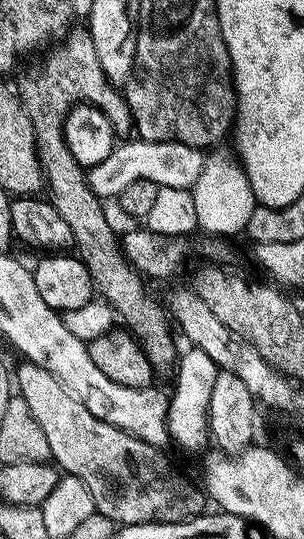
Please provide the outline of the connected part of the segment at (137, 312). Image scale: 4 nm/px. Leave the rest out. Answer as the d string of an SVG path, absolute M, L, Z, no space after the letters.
M83 27L76 29L64 38L57 47L59 49L46 59L39 72L27 73L20 79L19 87L17 86L19 104L26 111L35 131L42 180L47 191L50 191L48 200L59 212L63 223L71 227L73 245L81 260L85 262L87 271L91 271L94 290L114 308L120 320L122 317L126 321L124 324L128 332L141 344L141 350L147 355L154 374L172 374L177 368L179 348L177 349L178 338L175 336L170 316L163 308L162 302L160 305L145 290L146 278L142 277L124 256L119 255L119 237L118 234L113 234L113 229L101 210L102 198L96 197L89 190L82 166L78 165L74 155L66 147L65 119L76 104L93 105L103 111L118 138L128 138L134 126L129 103L122 92L107 79L89 31Z

